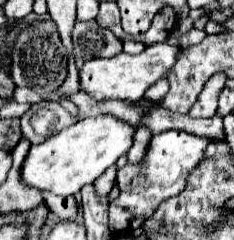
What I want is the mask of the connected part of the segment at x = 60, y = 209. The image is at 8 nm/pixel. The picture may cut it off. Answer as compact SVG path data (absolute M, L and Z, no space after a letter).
M53 196L53 204L47 204L49 208L55 208L51 212L55 212L57 218L63 218L63 220L75 220L77 216L77 202L75 198L59 198L59 196Z

